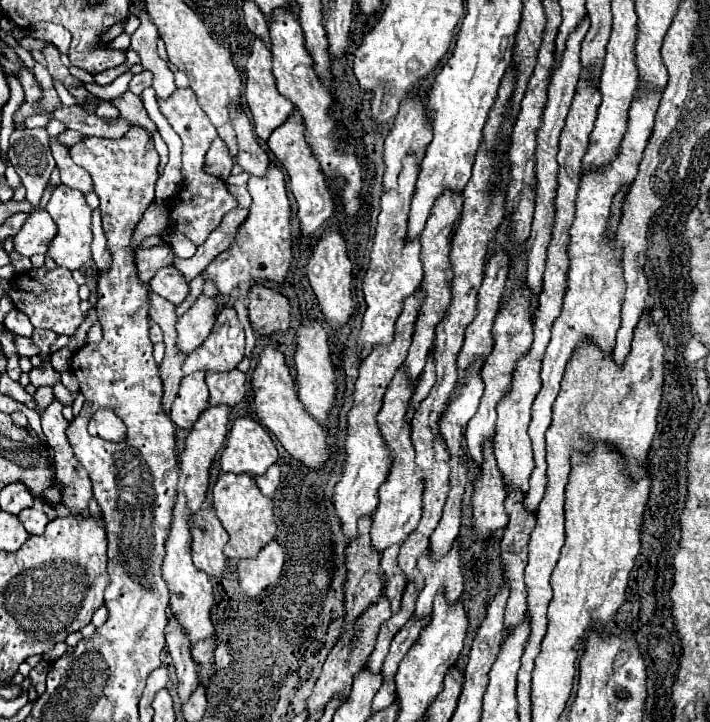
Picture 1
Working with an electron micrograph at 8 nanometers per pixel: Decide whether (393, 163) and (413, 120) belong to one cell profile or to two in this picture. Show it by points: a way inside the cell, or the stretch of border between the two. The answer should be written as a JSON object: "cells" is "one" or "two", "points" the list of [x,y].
{"cells":"one","points":[[406,141]]}

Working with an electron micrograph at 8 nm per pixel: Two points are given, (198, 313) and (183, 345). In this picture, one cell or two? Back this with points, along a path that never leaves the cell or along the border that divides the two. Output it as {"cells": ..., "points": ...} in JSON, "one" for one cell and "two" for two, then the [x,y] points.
{"cells":"one","points":[[188,329]]}

